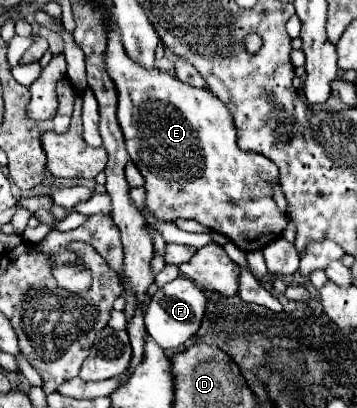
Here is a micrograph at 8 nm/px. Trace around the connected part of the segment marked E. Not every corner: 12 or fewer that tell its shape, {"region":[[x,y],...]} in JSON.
{"region":[[130,60],[106,72],[144,212],[244,252],[288,224],[278,166],[238,148],[210,90]]}

